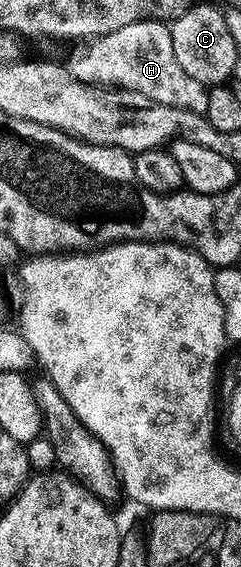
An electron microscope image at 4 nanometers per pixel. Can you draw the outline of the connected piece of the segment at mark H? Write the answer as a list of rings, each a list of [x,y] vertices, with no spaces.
[[[142,19],[140,23],[125,25],[125,29],[117,29],[113,33],[96,35],[90,41],[80,42],[71,51],[71,56],[65,59],[65,66],[69,74],[77,81],[98,83],[104,87],[123,87],[126,91],[141,93],[161,105],[173,105],[177,109],[189,109],[198,115],[207,113],[208,88],[201,85],[201,81],[193,81],[177,57],[173,54],[173,37],[171,28],[166,22],[157,19]]]

